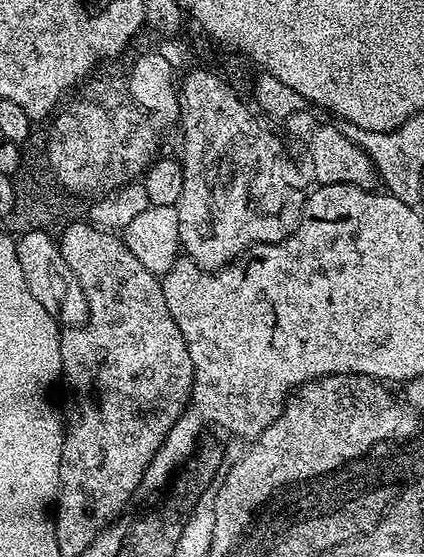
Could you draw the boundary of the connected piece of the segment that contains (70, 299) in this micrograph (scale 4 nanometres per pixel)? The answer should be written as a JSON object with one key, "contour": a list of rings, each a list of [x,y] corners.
{"contour":[[[31,230],[22,232],[16,240],[16,257],[35,301],[53,314],[62,326],[81,326],[89,317],[87,301],[78,279],[64,260],[61,246],[50,232]]]}

